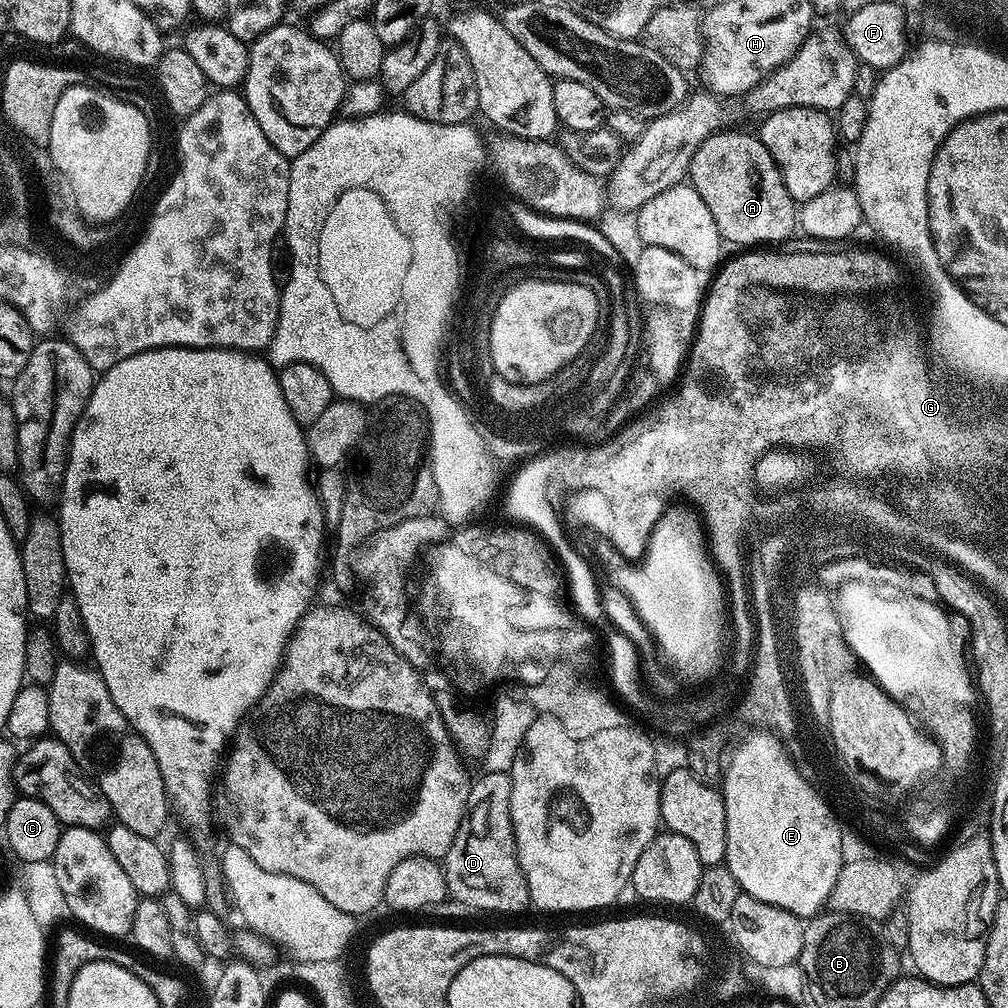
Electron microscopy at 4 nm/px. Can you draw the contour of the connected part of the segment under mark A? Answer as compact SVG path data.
M721 130L706 138L698 150L694 151L693 161L690 162L687 179L690 181L692 188L698 190L698 194L702 194L702 202L706 202L710 214L714 217L714 226L718 226L720 231L720 239L732 244L744 244L740 246L752 246L748 244L776 244L779 240L784 240L793 231L798 228L798 204L792 200L790 192L786 190L786 182L782 182L782 174L778 170L778 166L774 162L774 158L770 158L770 150L766 150L766 146L762 146L759 135L748 132L730 132L731 130Z

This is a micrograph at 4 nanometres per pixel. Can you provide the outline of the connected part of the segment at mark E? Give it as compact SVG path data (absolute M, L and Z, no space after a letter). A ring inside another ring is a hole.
M767 731L749 735L727 761L722 779L726 810L724 864L730 874L734 874L741 892L748 892L762 902L770 902L770 906L790 910L790 914L795 916L811 918L827 905L834 882L844 865L840 837L842 828L840 824L831 825L832 820L828 818L830 812L822 811L822 805L808 797L803 780L799 780L797 772L790 771L789 762L782 762L781 748L772 745L768 735Z

